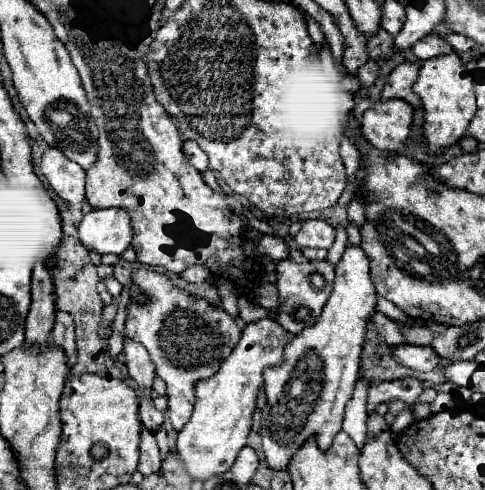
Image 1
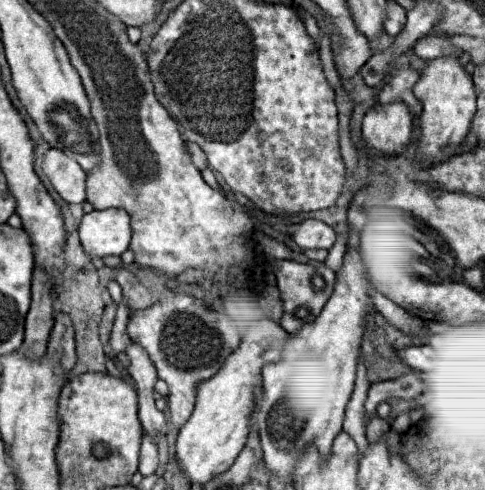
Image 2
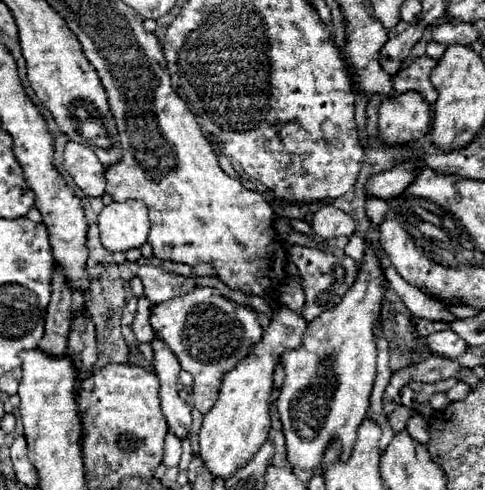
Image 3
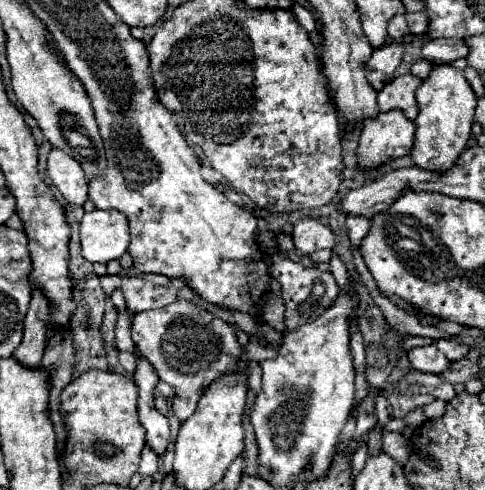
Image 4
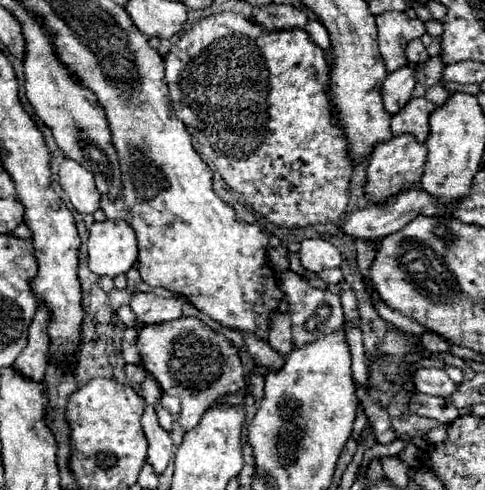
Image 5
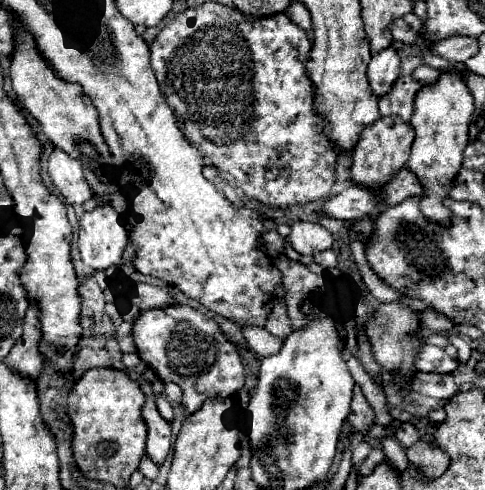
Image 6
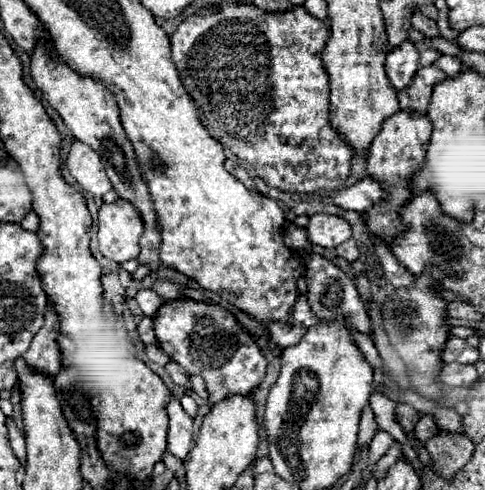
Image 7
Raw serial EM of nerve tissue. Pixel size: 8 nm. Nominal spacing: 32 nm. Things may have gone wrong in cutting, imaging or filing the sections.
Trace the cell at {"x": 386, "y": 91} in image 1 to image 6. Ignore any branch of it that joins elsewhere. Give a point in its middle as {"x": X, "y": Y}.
{"x": 400, "y": 101}

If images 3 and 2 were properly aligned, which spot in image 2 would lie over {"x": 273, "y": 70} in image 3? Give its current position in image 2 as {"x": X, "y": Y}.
{"x": 257, "y": 81}

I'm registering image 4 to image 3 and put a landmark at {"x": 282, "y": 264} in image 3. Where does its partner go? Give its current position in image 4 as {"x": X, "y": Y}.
{"x": 262, "y": 276}

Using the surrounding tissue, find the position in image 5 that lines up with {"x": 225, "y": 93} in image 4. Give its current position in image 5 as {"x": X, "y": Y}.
{"x": 239, "y": 108}

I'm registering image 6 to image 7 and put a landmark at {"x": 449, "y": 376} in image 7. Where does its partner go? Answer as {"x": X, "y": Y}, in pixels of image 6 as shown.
{"x": 428, "y": 386}

